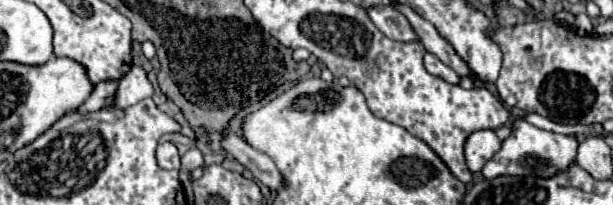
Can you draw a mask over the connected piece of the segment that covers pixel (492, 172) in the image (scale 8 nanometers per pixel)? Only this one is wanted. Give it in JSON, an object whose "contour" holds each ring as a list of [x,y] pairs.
{"contour":[[[517,119],[511,125],[511,135],[503,141],[501,151],[493,159],[487,161],[481,173],[485,179],[495,179],[501,175],[549,179],[549,177],[555,177],[557,173],[569,171],[569,167],[577,159],[577,147],[579,147],[579,141],[573,135],[559,135],[559,133],[543,131],[525,123],[523,119]]]}

